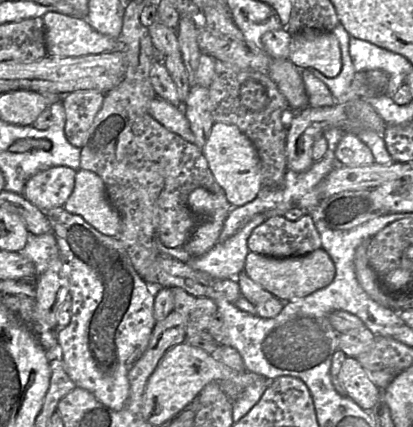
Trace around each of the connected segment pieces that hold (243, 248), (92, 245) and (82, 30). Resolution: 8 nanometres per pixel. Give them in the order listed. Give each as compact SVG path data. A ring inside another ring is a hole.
M263 213L254 216L235 235L218 242L203 256L191 258L186 263L214 278L235 280L243 272L245 259L250 252L248 238L265 219Z
M63 207L43 211L56 239L63 276L69 285L71 320L57 332L61 361L77 388L92 393L102 404L115 411L122 410L129 399L128 372L145 352L156 323L154 317L155 287L148 284L135 270L124 244L113 236L96 230L81 216Z
M50 11L41 20L46 31L48 55L79 57L122 47L120 39L99 33L86 19Z

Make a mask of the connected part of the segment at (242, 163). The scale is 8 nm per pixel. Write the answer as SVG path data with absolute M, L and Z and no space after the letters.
M215 122L202 146L202 152L216 182L233 207L243 206L257 197L263 187L259 154L252 141L236 126Z

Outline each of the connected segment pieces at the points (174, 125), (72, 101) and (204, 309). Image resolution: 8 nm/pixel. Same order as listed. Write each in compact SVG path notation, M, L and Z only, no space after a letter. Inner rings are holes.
M155 96L150 102L149 113L168 130L178 134L186 141L194 142L194 134L181 105L175 106Z
M78 90L61 99L65 111L65 134L74 146L81 147L97 113L102 107L106 93L94 90Z
M173 289L174 310L184 318L187 337L207 332L211 318L217 313L213 299L195 296L183 289Z

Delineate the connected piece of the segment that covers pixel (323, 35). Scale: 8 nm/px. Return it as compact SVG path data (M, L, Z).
M308 30L293 36L289 60L300 69L314 68L330 78L342 69L341 48L333 32Z

